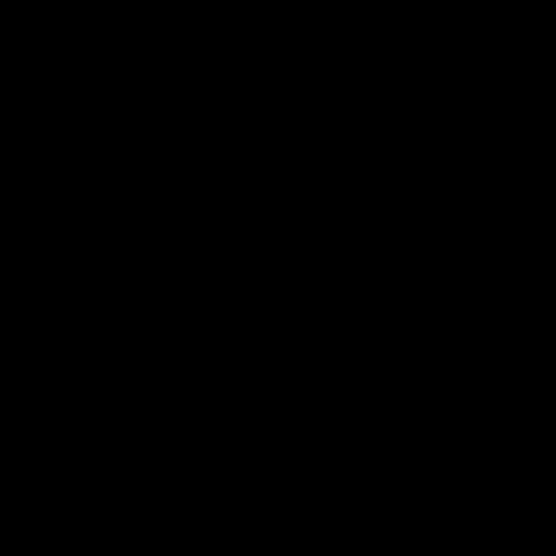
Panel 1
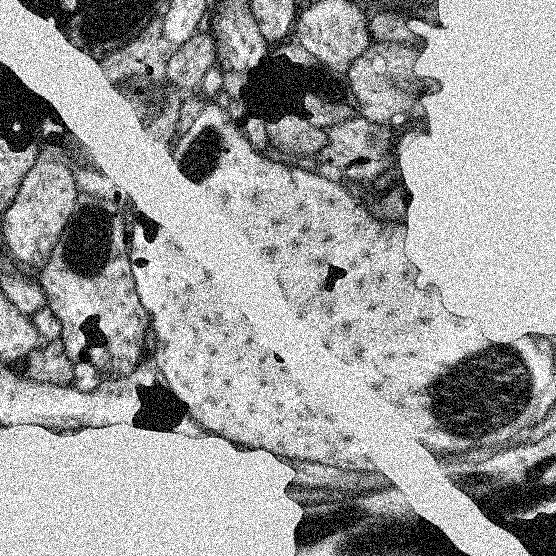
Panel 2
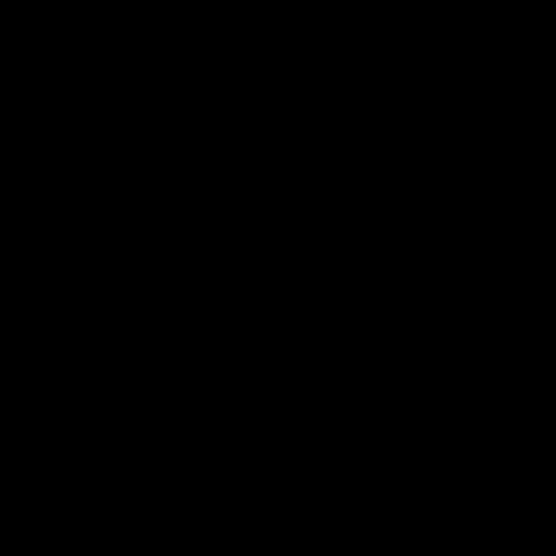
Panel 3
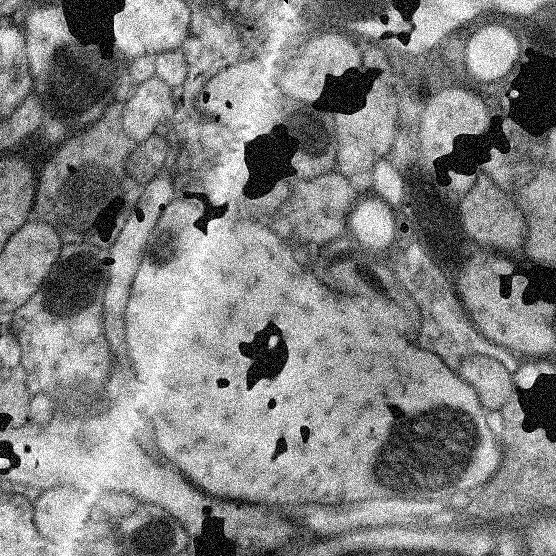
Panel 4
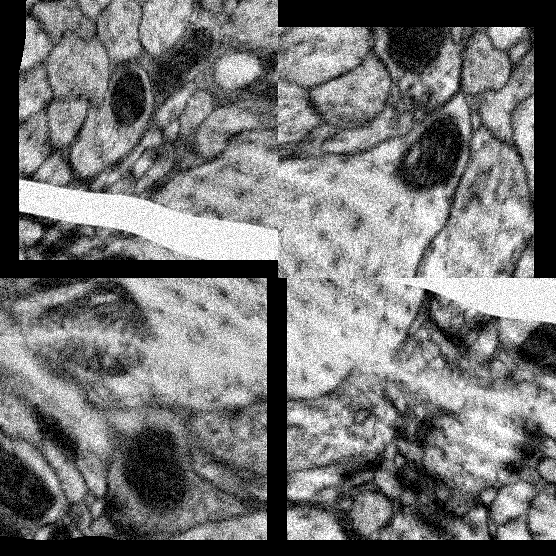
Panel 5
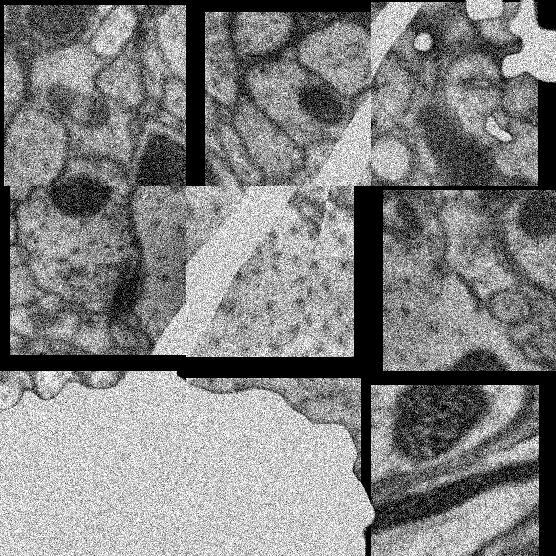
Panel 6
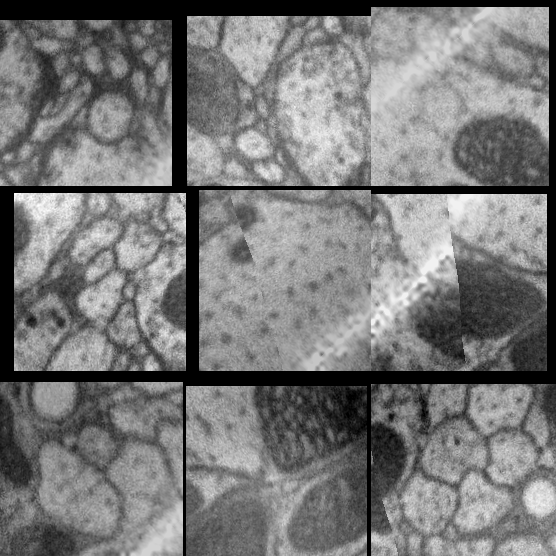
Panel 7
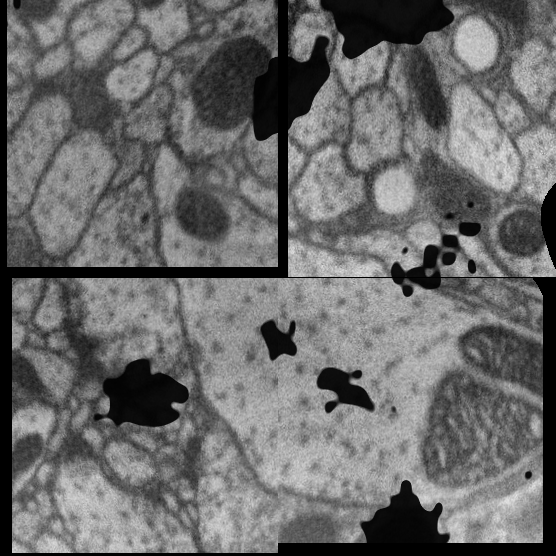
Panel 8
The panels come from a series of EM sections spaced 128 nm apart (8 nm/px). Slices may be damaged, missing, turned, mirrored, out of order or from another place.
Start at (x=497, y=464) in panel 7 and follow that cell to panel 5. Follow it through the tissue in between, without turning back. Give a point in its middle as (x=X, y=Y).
(x=268, y=17)

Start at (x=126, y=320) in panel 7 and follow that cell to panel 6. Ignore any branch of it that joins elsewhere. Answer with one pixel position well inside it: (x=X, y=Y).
(x=123, y=80)

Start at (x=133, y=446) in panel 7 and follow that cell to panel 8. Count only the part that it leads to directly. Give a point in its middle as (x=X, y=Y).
(x=548, y=167)

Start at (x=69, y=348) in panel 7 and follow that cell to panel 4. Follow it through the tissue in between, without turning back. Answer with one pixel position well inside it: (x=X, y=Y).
(x=30, y=254)

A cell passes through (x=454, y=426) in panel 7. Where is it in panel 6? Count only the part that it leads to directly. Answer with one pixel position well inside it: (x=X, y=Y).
(x=298, y=102)

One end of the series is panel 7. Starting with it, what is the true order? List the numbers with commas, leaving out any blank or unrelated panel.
7, 8, 5, 6, 2, 4

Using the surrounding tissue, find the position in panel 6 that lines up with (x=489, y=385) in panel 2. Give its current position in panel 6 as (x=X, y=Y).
(x=435, y=400)

